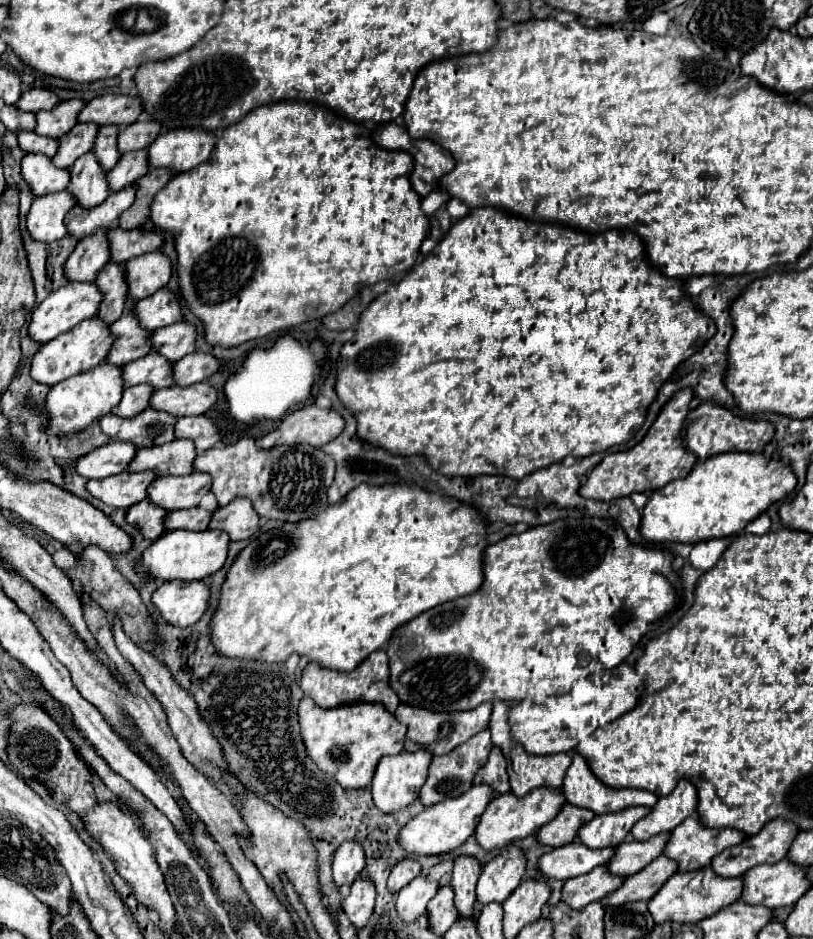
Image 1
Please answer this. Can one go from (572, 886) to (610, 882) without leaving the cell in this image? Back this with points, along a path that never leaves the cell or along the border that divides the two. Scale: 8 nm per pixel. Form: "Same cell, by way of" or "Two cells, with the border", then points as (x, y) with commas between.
Same cell, by way of (589, 886), (600, 884)

